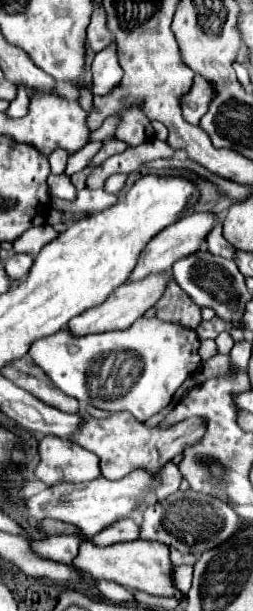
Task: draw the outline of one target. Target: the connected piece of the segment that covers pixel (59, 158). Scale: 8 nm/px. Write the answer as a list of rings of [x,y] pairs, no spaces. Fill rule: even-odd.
[[[57,149],[49,155],[49,163],[51,163],[51,173],[55,175],[61,175],[65,171],[65,163],[67,163],[67,153],[63,149]]]

